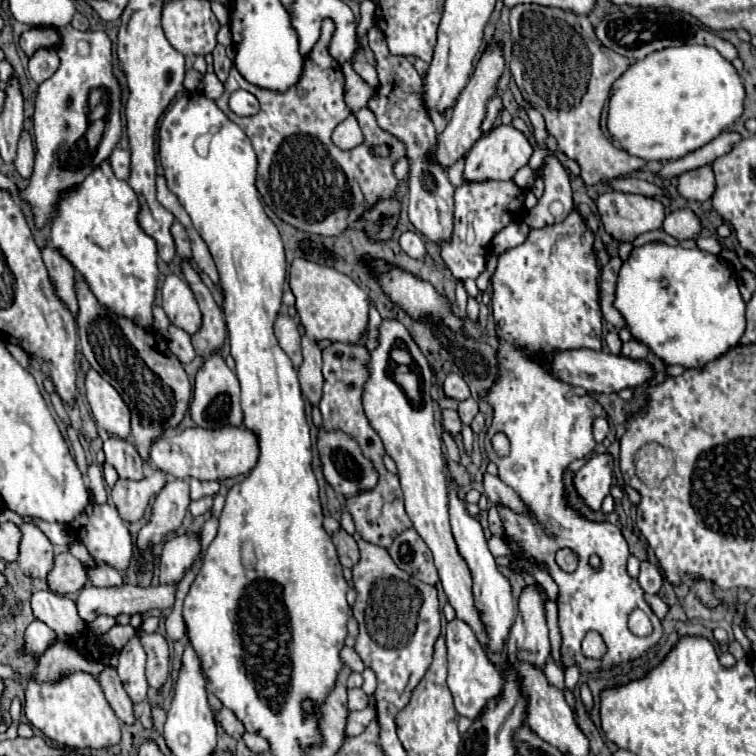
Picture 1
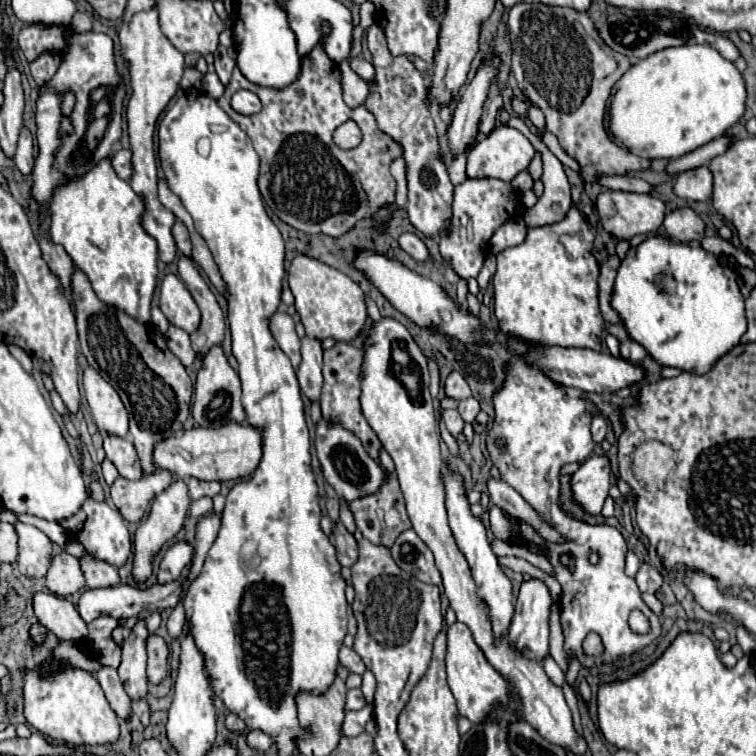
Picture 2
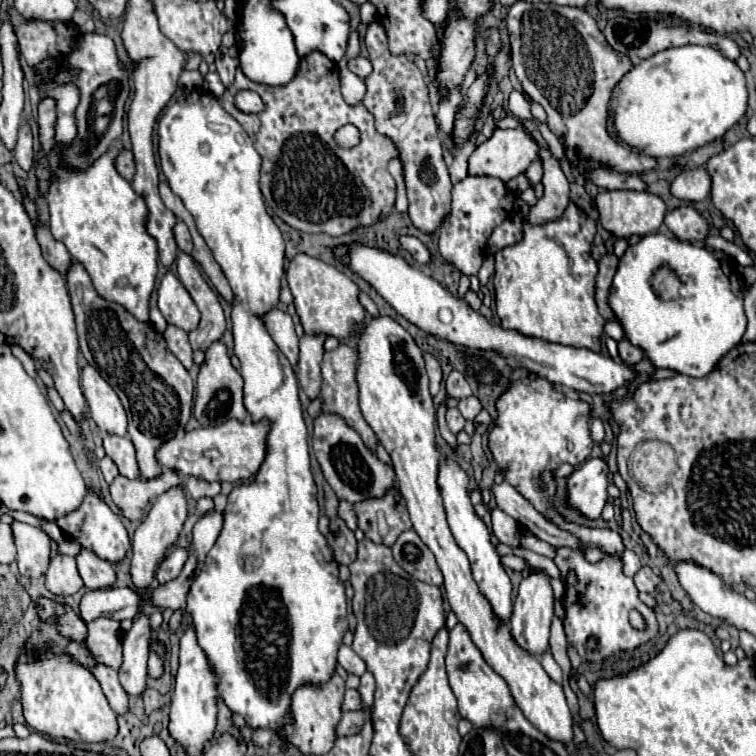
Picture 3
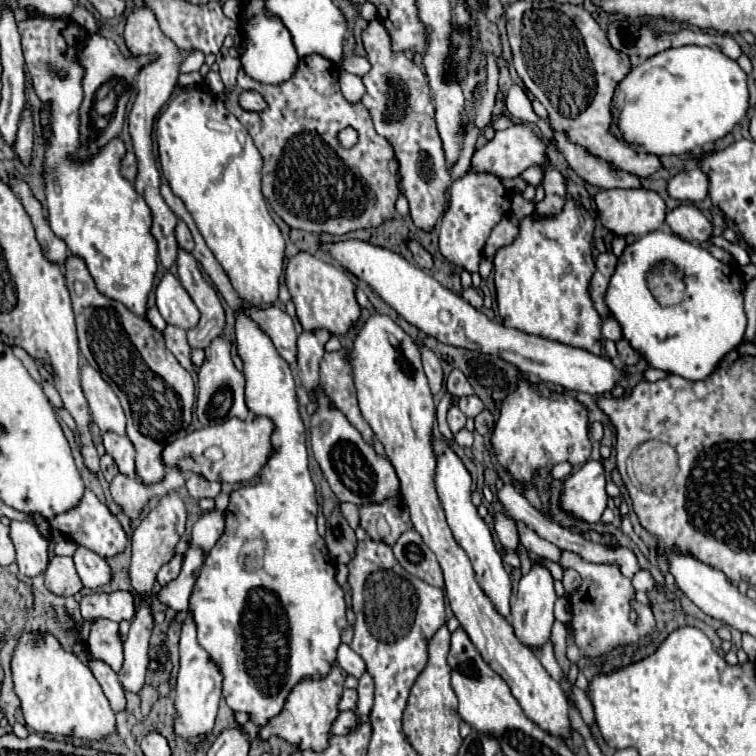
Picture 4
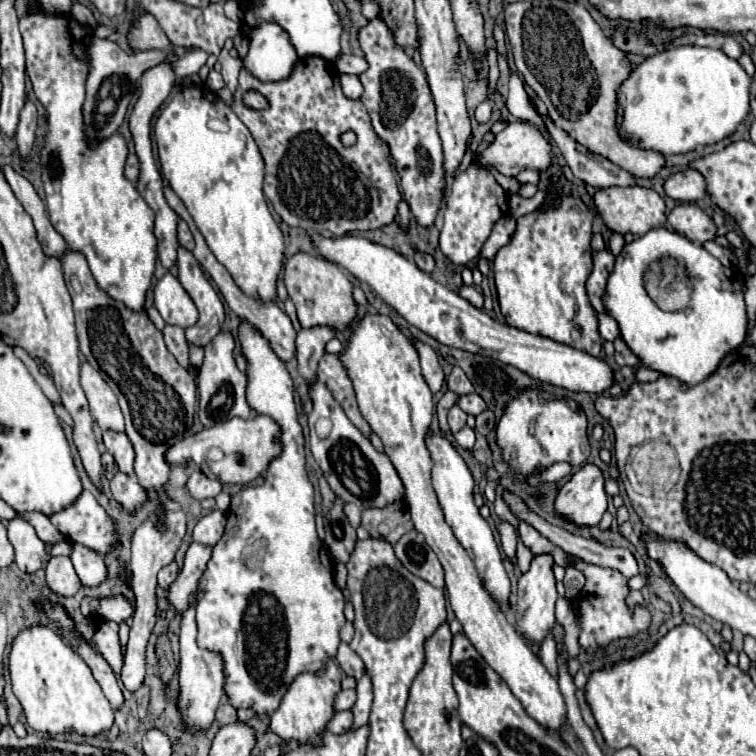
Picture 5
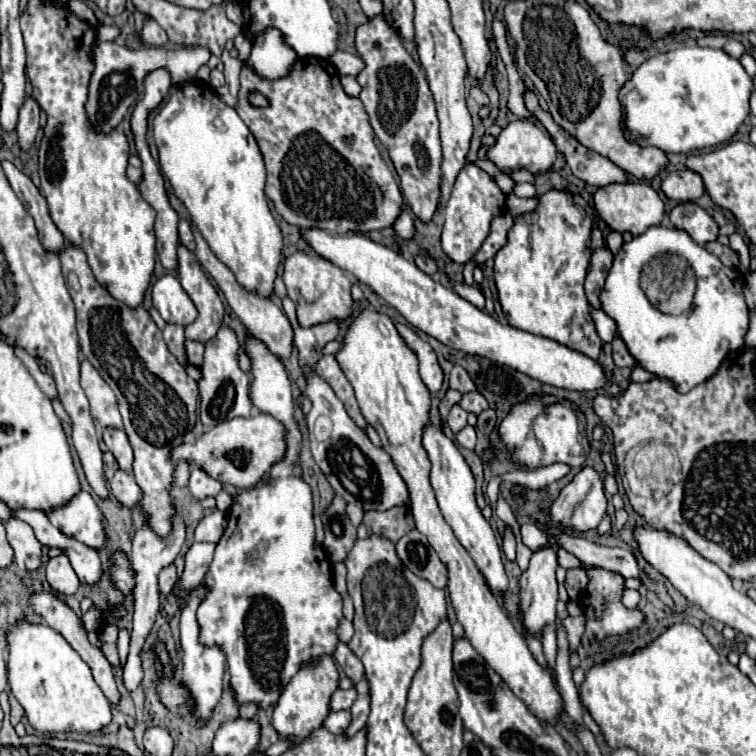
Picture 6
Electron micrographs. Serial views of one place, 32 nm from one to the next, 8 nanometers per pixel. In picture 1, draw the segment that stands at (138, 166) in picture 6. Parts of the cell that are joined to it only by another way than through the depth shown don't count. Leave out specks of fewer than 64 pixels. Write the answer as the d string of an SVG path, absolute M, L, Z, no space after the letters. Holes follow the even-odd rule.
M116 148L112 152L112 156L108 158L114 174L120 178L120 180L126 180L130 176L130 150L122 150L122 148Z

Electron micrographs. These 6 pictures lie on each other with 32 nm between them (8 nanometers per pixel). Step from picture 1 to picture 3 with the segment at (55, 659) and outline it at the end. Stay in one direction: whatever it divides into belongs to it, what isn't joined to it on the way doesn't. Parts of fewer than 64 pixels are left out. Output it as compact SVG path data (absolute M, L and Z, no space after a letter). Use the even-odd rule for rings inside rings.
M70 642L70 646L68 646L66 652L68 652L76 662L80 662L80 664L86 666L86 668L92 668L92 666L96 664L84 642Z

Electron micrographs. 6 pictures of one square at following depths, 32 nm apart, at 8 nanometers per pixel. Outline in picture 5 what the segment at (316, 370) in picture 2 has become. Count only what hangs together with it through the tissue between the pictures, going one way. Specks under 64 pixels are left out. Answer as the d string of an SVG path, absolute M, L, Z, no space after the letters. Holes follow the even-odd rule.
M314 326L308 330L298 330L296 334L296 358L298 358L298 372L310 384L316 380L316 368L324 354L324 346L328 340L336 336L336 328L332 326Z

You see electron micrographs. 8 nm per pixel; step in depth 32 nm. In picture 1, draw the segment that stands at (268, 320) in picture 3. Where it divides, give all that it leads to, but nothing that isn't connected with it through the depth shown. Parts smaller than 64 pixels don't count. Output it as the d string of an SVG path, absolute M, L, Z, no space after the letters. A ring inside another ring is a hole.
M278 314L274 320L274 334L280 348L288 354L292 364L298 368L302 364L302 352L300 352L300 334L296 330L294 320L290 316Z

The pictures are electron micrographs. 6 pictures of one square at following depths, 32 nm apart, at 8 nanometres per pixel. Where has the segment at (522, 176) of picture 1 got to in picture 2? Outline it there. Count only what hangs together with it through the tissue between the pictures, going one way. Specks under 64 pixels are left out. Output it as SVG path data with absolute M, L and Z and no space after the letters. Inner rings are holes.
M524 170L524 172L520 172L510 184L512 184L512 188L516 188L516 192L524 192L524 190L530 190L534 182L532 182L528 170Z

